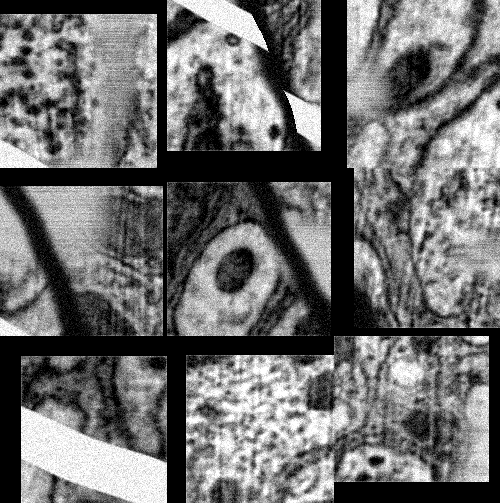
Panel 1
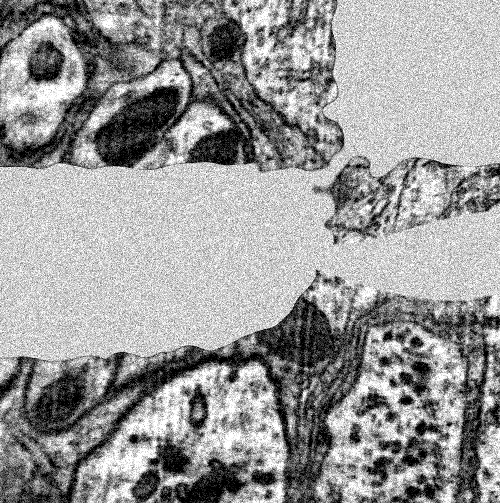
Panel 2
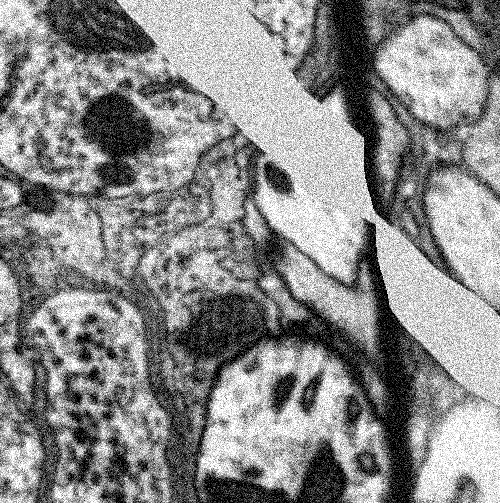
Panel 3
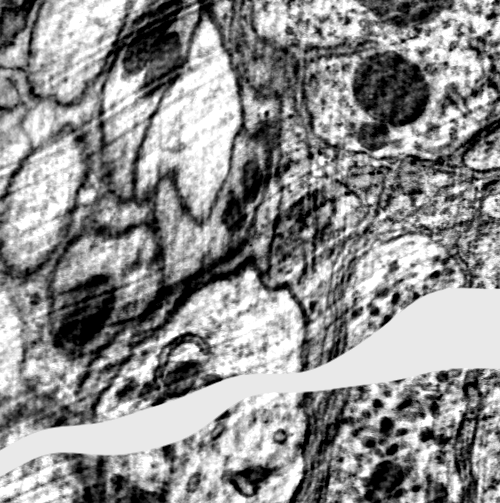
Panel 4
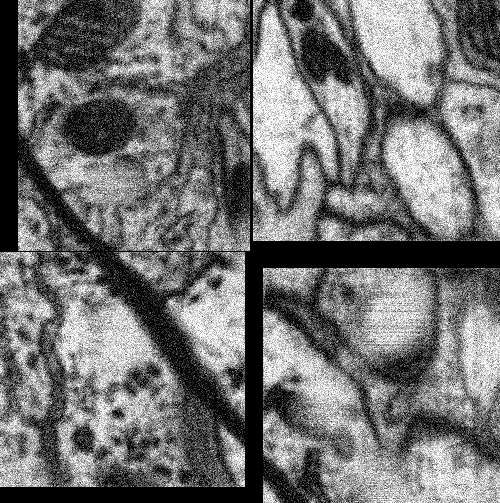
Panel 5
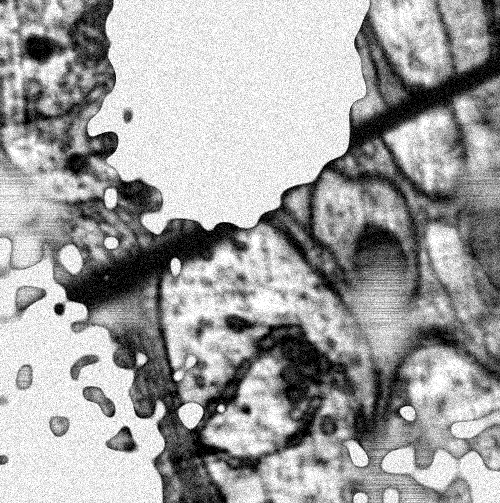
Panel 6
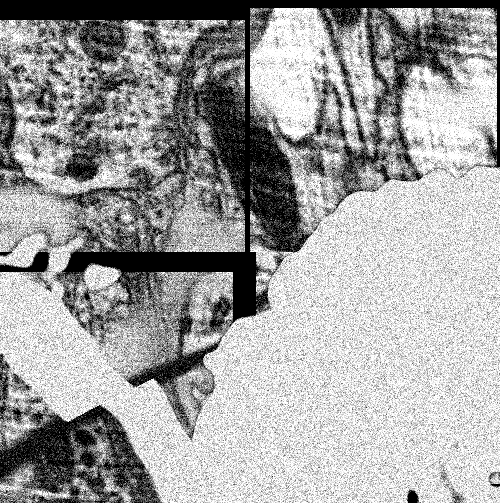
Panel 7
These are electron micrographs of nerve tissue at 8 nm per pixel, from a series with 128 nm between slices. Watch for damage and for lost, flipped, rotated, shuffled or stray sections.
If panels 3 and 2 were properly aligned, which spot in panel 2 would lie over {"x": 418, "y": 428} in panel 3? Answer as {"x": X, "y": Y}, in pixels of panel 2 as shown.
{"x": 24, "y": 406}

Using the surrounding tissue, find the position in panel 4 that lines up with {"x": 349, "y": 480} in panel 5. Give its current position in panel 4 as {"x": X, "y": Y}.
{"x": 139, "y": 461}

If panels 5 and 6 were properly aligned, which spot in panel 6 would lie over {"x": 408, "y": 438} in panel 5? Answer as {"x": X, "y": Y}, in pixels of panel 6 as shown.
{"x": 414, "y": 386}

